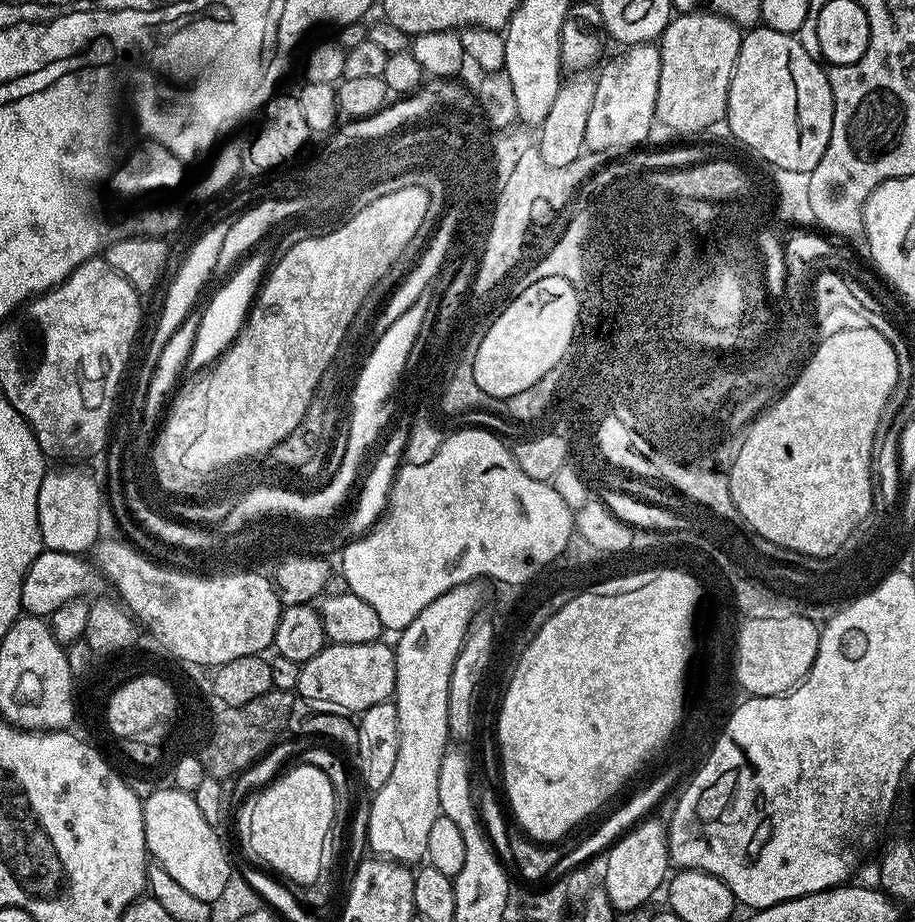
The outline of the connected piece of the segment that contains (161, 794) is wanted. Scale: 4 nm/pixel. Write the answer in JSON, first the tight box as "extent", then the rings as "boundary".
{"extent":[142,786,234,901],"boundary":[[[175,786],[160,788],[142,800],[144,806],[144,833],[149,857],[160,864],[194,898],[214,901],[226,887],[227,880],[234,873],[228,861],[228,852],[220,841],[221,833],[202,818],[198,802],[191,792],[184,792]]]}

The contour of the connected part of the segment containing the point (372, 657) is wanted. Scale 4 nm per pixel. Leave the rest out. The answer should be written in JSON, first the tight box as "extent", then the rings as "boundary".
{"extent":[295,642,396,714],"boundary":[[[384,642],[374,644],[325,643],[314,658],[300,666],[295,695],[301,701],[333,704],[344,714],[359,714],[378,702],[392,700],[396,691],[396,653]]]}

